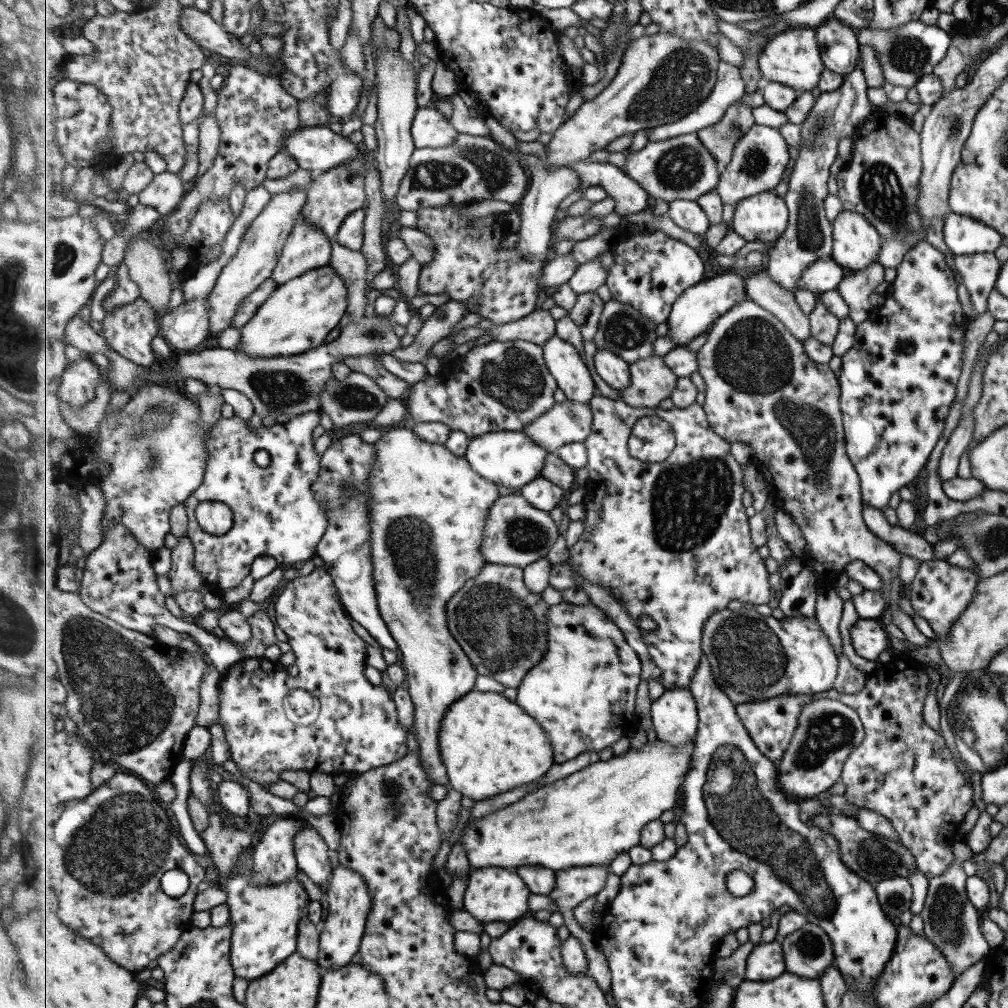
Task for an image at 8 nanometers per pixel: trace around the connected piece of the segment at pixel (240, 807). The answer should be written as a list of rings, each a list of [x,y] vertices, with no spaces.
[[[221,781],[216,787],[219,802],[228,812],[237,816],[253,814],[251,793],[245,781]]]

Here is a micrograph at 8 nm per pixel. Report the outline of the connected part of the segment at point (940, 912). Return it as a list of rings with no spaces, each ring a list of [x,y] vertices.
[[[951,861],[945,871],[928,880],[926,897],[919,913],[923,924],[922,935],[937,948],[937,952],[943,954],[945,962],[951,967],[952,982],[971,965],[982,960],[990,949],[979,931],[982,912],[973,908],[965,892],[967,877],[961,864]]]

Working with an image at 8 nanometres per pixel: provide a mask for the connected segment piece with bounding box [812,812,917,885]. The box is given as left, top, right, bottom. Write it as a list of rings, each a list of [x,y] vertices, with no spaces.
[[[839,812],[818,814],[812,817],[812,823],[836,838],[843,863],[872,885],[894,876],[902,876],[908,880],[909,873],[917,871],[914,858],[903,845],[861,828],[853,817],[847,817]]]

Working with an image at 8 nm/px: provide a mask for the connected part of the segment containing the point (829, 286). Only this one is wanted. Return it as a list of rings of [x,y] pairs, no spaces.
[[[831,258],[817,259],[803,270],[798,288],[820,294],[833,290],[842,276],[841,266]]]

